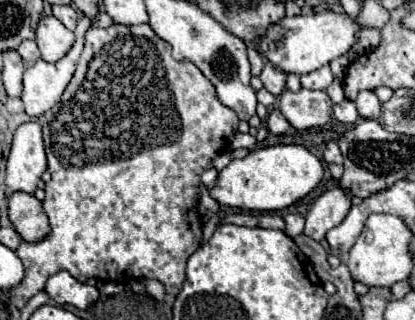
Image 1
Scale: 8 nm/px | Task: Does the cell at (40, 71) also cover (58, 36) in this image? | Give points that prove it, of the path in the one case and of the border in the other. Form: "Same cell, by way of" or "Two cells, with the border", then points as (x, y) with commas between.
Two cells, with the border (42, 59), (55, 63), (64, 58), (75, 43), (76, 33), (74, 31)

